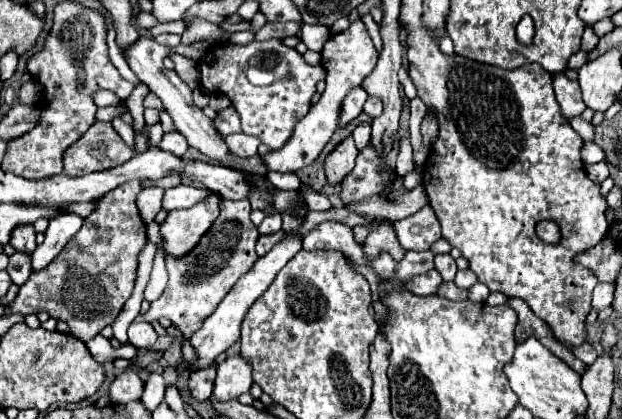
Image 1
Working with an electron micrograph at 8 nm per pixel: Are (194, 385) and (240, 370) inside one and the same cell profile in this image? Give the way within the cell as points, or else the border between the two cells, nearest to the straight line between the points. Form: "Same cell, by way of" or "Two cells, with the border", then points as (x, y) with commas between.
Two cells, with the border (212, 397), (217, 371), (216, 366)

